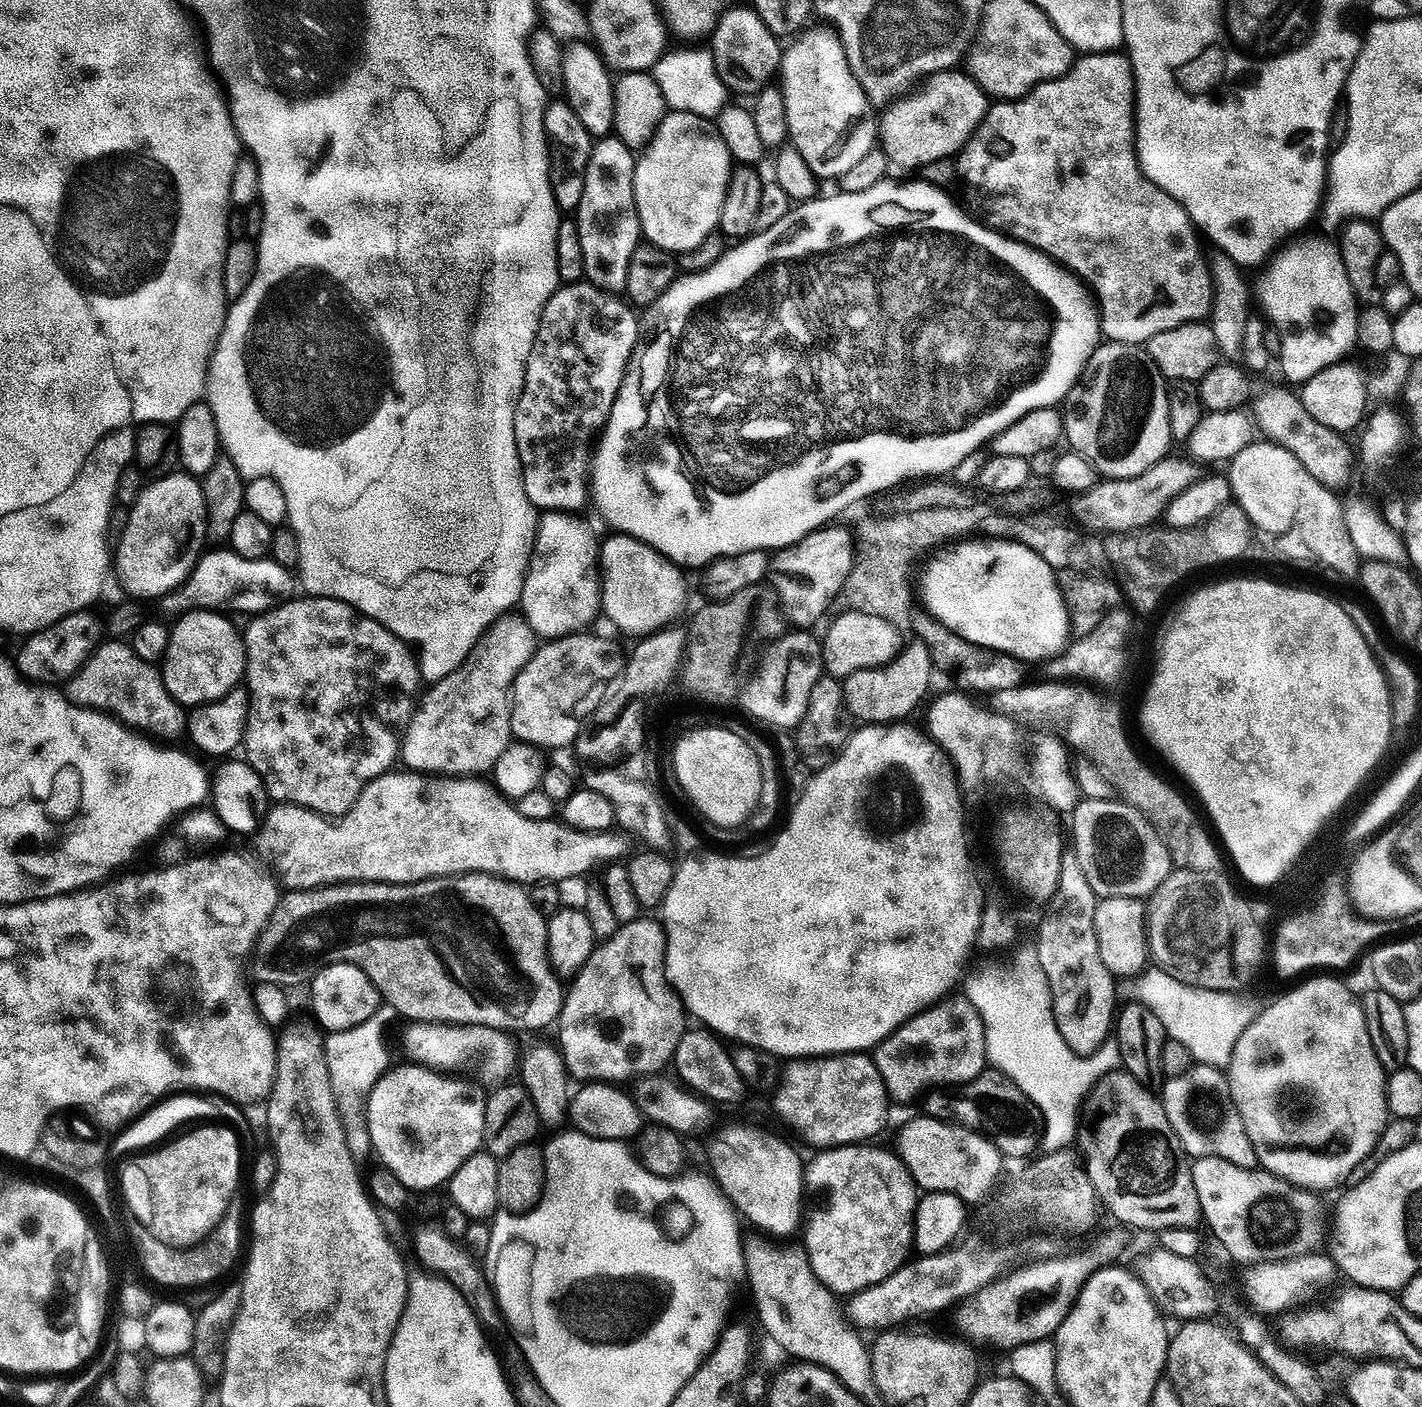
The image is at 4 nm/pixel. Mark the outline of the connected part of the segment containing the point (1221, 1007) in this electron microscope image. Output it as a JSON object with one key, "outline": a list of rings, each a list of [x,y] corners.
{"outline":[[[1148,966],[1135,977],[1135,999],[1149,1008],[1162,1022],[1167,1039],[1182,1042],[1190,1050],[1193,1061],[1197,1064],[1209,1064],[1215,1068],[1224,1068],[1234,1050],[1234,1042],[1250,1026],[1250,1022],[1260,1011],[1261,1001],[1247,1000],[1244,994],[1235,991],[1219,992],[1202,990],[1186,982],[1178,982],[1171,972],[1159,967]]]}

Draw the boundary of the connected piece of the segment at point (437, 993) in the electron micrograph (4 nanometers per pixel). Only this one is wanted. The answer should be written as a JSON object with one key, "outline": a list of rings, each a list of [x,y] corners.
{"outline":[[[461,872],[459,876],[432,876],[428,880],[415,880],[409,884],[387,884],[377,880],[349,880],[343,884],[343,894],[339,898],[330,898],[318,907],[301,909],[296,922],[284,934],[276,952],[288,954],[294,960],[294,968],[288,970],[304,970],[304,981],[311,981],[313,976],[331,964],[353,964],[368,975],[370,982],[380,991],[383,1003],[394,1006],[397,1017],[405,1021],[432,1020],[435,1024],[477,1024],[491,1028],[532,1032],[535,1028],[544,1028],[547,1024],[555,1025],[560,1019],[560,1008],[564,1005],[565,985],[557,976],[548,961],[548,922],[545,913],[534,906],[529,889],[517,884],[514,880],[506,880],[502,876],[494,876],[491,872]]]}

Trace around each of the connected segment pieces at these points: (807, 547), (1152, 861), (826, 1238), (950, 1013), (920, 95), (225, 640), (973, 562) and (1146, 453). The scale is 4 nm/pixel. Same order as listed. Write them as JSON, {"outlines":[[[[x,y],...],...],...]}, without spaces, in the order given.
{"outlines":[[[[825,526],[806,533],[798,542],[771,553],[767,579],[776,587],[775,599],[783,619],[789,625],[804,630],[812,624],[828,606],[832,606],[850,574],[854,559],[854,536],[844,528]]],[[[1081,798],[1072,809],[1070,819],[1071,851],[1075,852],[1078,866],[1082,866],[1082,874],[1086,874],[1086,882],[1090,882],[1090,890],[1094,890],[1098,898],[1147,898],[1174,867],[1173,856],[1166,850],[1161,836],[1154,830],[1151,822],[1134,806],[1119,798],[1104,801]]],[[[865,1142],[863,1144],[843,1144],[840,1148],[826,1148],[815,1153],[816,1157],[811,1161],[807,1161],[804,1169],[804,1186],[807,1195],[812,1200],[812,1209],[807,1209],[806,1219],[802,1224],[802,1233],[804,1232],[804,1240],[802,1239],[802,1247],[808,1256],[810,1266],[814,1270],[817,1278],[831,1292],[837,1294],[851,1294],[861,1292],[863,1288],[874,1286],[878,1282],[882,1282],[886,1278],[890,1278],[890,1274],[894,1274],[894,1270],[898,1270],[909,1259],[910,1253],[913,1251],[912,1242],[912,1223],[916,1217],[916,1201],[918,1199],[918,1189],[912,1181],[912,1175],[906,1170],[906,1166],[895,1151],[884,1148],[875,1148],[875,1143]]],[[[949,994],[943,1000],[912,1016],[900,1028],[895,1028],[892,1035],[880,1041],[874,1049],[876,1069],[886,1085],[889,1097],[900,1104],[908,1104],[912,1096],[919,1097],[929,1090],[939,1089],[941,1086],[955,1086],[973,1080],[980,1072],[985,1071],[988,1051],[986,1050],[986,1034],[982,1026],[982,1018],[978,1010],[963,994]]],[[[964,70],[933,72],[920,86],[917,92],[904,94],[909,96],[893,99],[889,103],[893,104],[878,120],[879,147],[895,167],[897,164],[900,168],[924,168],[947,156],[955,157],[976,133],[976,127],[984,121],[990,107],[988,93],[983,92]]],[[[189,610],[171,625],[162,675],[166,690],[179,704],[214,702],[243,681],[244,637],[227,619],[231,620],[216,610]]],[[[977,538],[975,540],[963,540],[961,544],[952,544],[950,550],[944,550],[944,556],[940,556],[940,560],[936,560],[936,564],[932,564],[932,568],[928,568],[928,576],[923,576],[918,581],[918,587],[920,587],[920,596],[924,599],[923,611],[929,616],[938,618],[941,625],[947,625],[950,631],[959,635],[966,642],[996,652],[1005,652],[1021,662],[1029,662],[1028,660],[1038,660],[1040,662],[1061,653],[1065,649],[1070,630],[1067,619],[1066,598],[1062,593],[1061,585],[1060,588],[1056,585],[1056,576],[1057,573],[1052,567],[1041,556],[1034,554],[1034,550],[1030,550],[1030,546],[1022,546],[1013,540]]],[[[1117,340],[1097,344],[1094,354],[1090,354],[1086,366],[1076,379],[1075,386],[1062,401],[1063,439],[1066,444],[1068,440],[1067,447],[1082,454],[1082,458],[1093,464],[1101,477],[1109,480],[1134,478],[1142,474],[1142,470],[1150,470],[1154,462],[1169,455],[1171,448],[1168,447],[1174,444],[1170,434],[1169,387],[1169,381],[1164,379],[1158,366],[1154,366],[1147,347],[1123,344]]]]}

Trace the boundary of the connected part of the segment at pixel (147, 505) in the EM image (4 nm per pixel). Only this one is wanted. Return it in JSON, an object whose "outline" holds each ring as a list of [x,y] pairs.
{"outline":[[[173,470],[165,476],[157,476],[145,483],[138,498],[129,507],[126,528],[114,544],[114,576],[120,579],[127,595],[141,601],[155,601],[157,598],[173,592],[187,580],[206,548],[206,506],[204,489],[195,476],[189,476],[183,470]]]}

